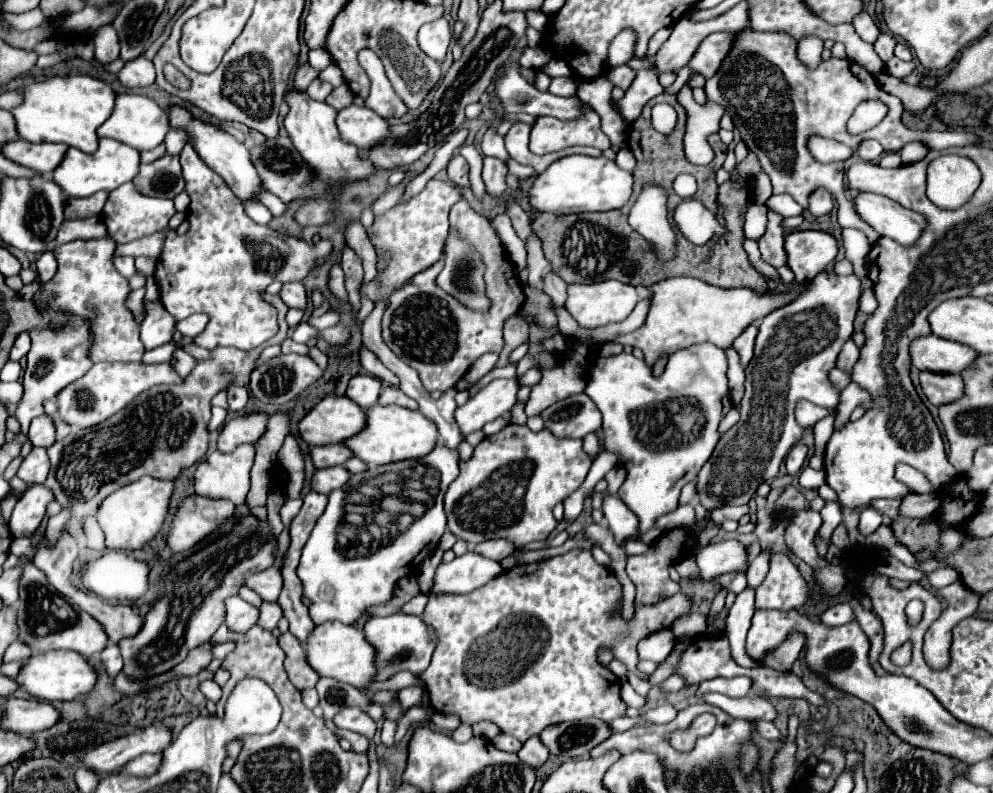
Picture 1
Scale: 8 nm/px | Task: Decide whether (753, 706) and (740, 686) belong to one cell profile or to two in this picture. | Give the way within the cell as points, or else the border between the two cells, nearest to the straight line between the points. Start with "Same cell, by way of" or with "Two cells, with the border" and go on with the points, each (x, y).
Two cells, with the border (702, 701), (708, 693), (721, 693), (731, 698), (738, 698), (745, 697), (749, 692), (751, 692)

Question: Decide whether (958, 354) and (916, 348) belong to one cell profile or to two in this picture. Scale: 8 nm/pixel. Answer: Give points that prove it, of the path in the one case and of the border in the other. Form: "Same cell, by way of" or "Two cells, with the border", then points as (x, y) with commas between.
Same cell, by way of (917, 347)

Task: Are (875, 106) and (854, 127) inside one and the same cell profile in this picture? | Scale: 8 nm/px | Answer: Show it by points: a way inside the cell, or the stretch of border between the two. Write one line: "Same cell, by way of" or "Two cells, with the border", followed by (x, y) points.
Same cell, by way of (864, 117)

